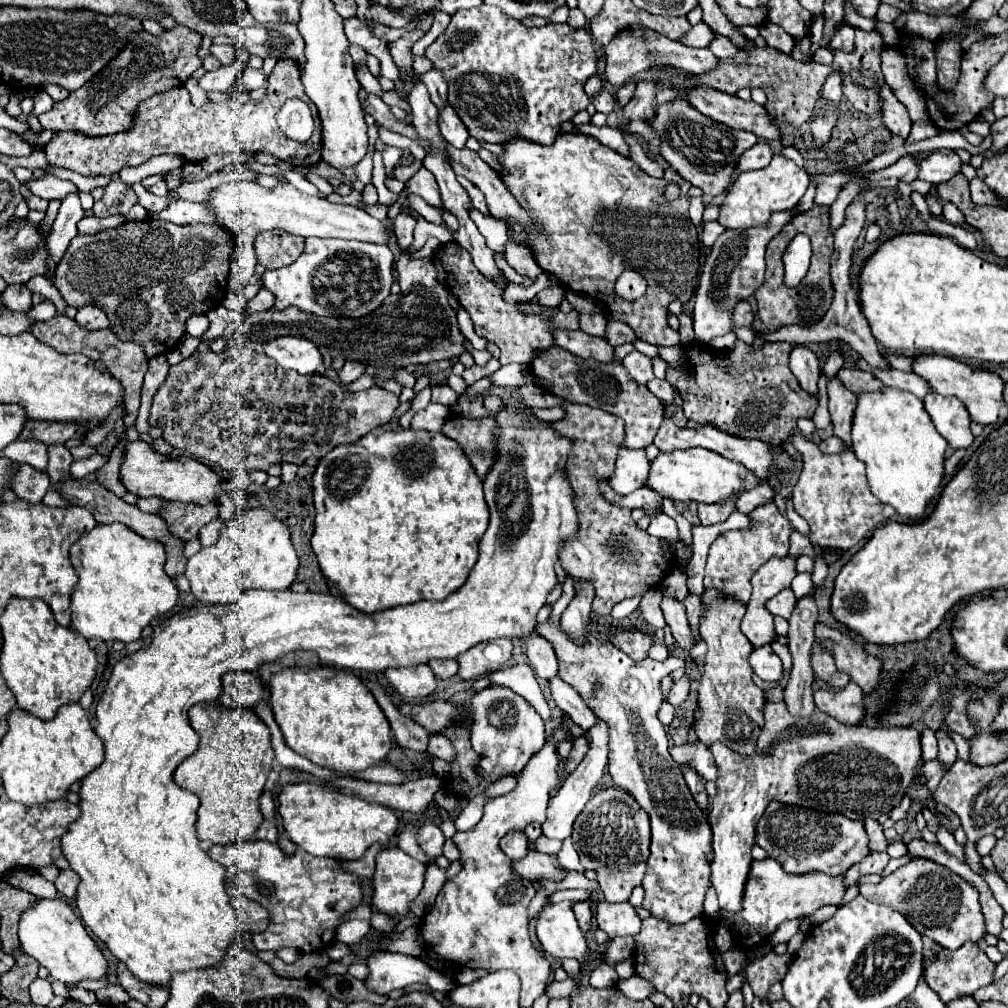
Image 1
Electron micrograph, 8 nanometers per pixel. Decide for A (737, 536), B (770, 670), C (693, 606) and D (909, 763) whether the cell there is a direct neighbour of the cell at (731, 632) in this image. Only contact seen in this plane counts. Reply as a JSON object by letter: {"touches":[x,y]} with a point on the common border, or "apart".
{"A":{"touches":[725,596]},"B":{"touches":[750,662]},"C":{"touches":[699,619]},"D":{"touches":[756,740]}}

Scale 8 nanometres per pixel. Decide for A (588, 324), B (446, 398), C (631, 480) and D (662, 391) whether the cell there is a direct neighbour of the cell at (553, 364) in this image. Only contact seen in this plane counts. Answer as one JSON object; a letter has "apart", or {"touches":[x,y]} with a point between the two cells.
{"A":"apart","B":"apart","C":{"touches":[633,447]},"D":{"touches":[654,395]}}

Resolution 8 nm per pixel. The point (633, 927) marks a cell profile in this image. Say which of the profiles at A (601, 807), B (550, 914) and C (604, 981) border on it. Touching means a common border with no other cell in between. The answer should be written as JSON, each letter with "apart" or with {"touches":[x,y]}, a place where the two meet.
{"A":{"touches":[616,902]},"B":"apart","C":"apart"}

